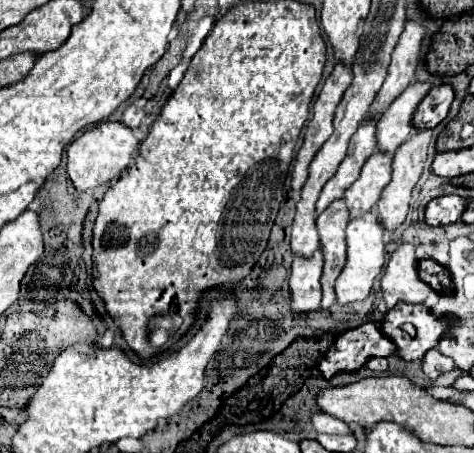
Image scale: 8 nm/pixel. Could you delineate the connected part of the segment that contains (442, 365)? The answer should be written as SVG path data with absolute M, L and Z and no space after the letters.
M437 349L427 351L427 355L425 355L425 359L423 359L423 371L425 371L425 375L427 375L429 379L437 379L441 373L447 373L447 371L451 371L451 369L455 369L453 359L449 359L447 355L439 353Z

